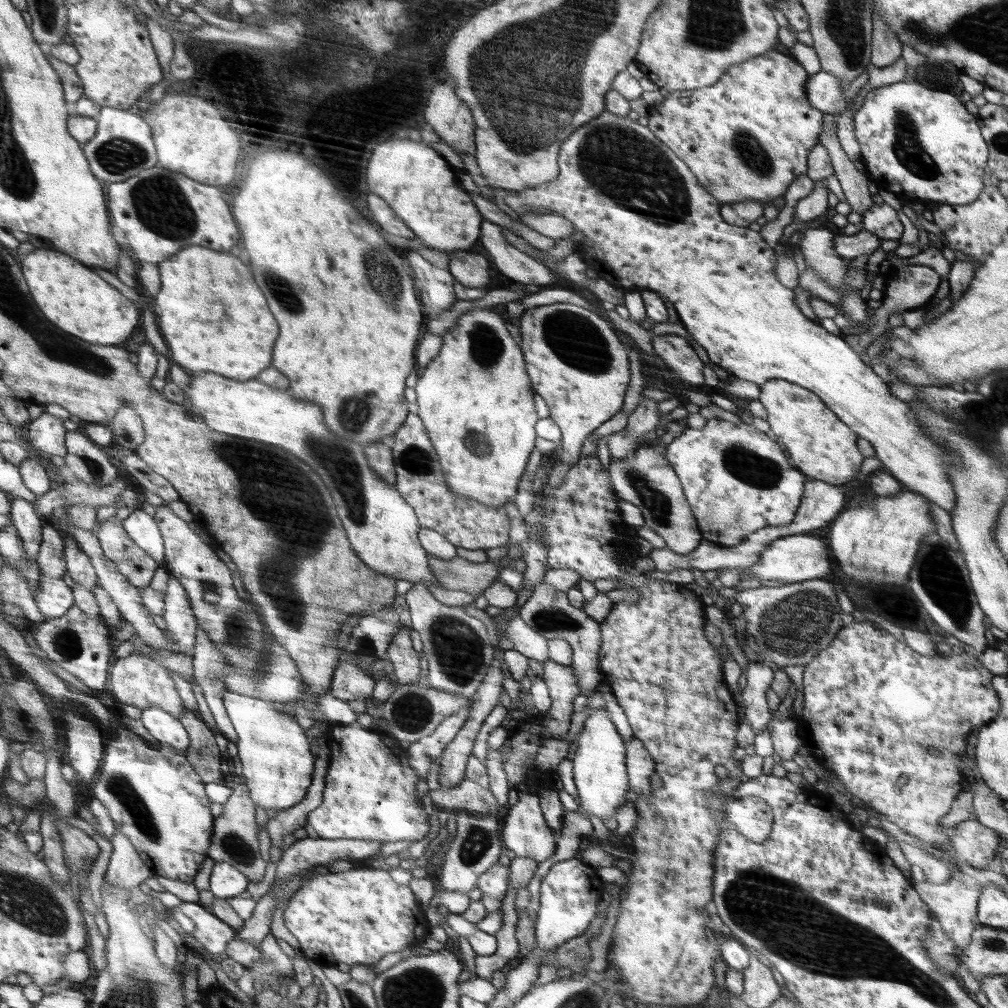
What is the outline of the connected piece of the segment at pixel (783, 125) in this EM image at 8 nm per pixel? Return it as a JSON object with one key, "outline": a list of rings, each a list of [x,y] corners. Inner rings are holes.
{"outline":[[[769,50],[766,54],[749,58],[738,64],[730,65],[725,72],[725,78],[715,82],[712,86],[705,86],[694,90],[677,90],[671,92],[664,99],[662,104],[649,107],[648,127],[650,131],[662,142],[673,150],[686,164],[689,169],[698,178],[699,182],[714,198],[724,203],[737,203],[742,201],[760,201],[761,203],[769,203],[778,196],[782,196],[782,192],[786,192],[788,187],[798,176],[802,176],[808,172],[808,153],[812,152],[812,148],[822,146],[822,131],[826,130],[826,113],[818,110],[809,101],[809,92],[807,84],[809,84],[810,74],[804,70],[804,67],[788,55],[775,50]]]}

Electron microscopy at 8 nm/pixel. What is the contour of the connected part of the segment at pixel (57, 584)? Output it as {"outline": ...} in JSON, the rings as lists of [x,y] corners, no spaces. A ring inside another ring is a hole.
{"outline":[[[43,575],[41,588],[37,590],[38,608],[46,618],[66,617],[77,606],[73,587],[68,586],[62,578],[50,578]]]}

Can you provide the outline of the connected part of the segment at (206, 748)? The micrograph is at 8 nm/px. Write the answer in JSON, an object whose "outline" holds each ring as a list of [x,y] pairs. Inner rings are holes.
{"outline":[[[189,709],[181,714],[180,719],[191,734],[193,744],[186,753],[194,768],[207,783],[223,782],[227,778],[222,772],[225,753],[218,746],[216,730],[202,719],[200,713]]]}

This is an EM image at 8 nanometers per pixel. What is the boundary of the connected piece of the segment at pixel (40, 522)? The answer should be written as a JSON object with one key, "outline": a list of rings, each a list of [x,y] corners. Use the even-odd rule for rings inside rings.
{"outline":[[[9,495],[12,504],[11,519],[18,527],[31,561],[38,561],[45,540],[47,519],[38,514],[35,504],[27,498]]]}

